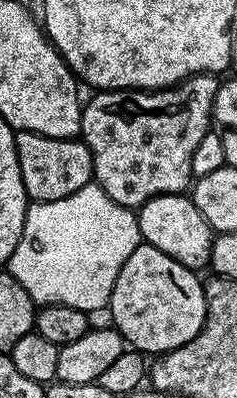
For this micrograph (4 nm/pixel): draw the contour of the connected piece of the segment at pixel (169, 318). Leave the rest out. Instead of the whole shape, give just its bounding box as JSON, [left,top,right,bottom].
[109,243,207,354]

